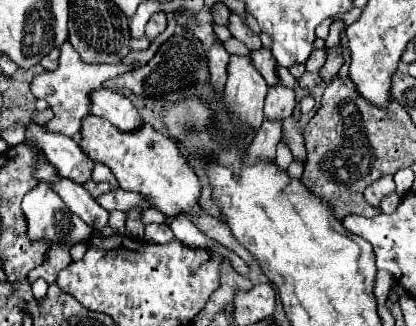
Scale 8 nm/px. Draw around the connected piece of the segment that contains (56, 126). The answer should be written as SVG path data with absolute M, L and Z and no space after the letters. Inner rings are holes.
M65 42L61 46L61 58L59 58L59 68L53 70L53 72L47 72L47 74L39 74L33 84L31 84L31 90L37 98L43 98L49 108L53 110L53 118L43 126L45 130L49 132L59 132L63 136L69 136L73 138L79 130L81 130L81 120L89 114L89 94L91 90L97 90L105 80L111 80L123 72L131 70L129 66L125 64L115 64L115 66L107 66L107 64L85 64L81 62L79 54L75 52L75 48Z

